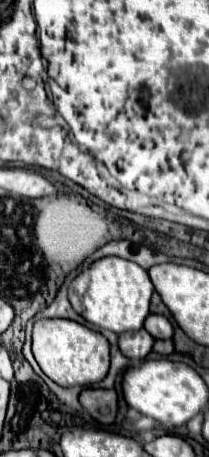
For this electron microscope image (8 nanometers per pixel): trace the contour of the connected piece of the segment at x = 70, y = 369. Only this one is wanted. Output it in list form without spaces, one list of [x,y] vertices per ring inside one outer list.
[[[42,318],[34,322],[32,330],[32,354],[42,372],[58,386],[90,386],[106,378],[110,368],[110,344],[108,340],[74,320]]]

